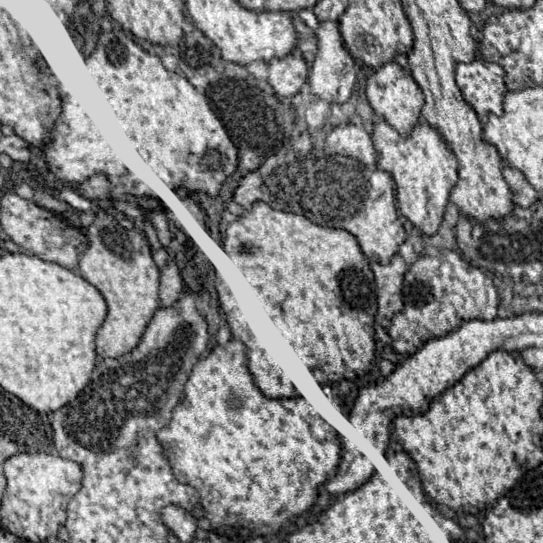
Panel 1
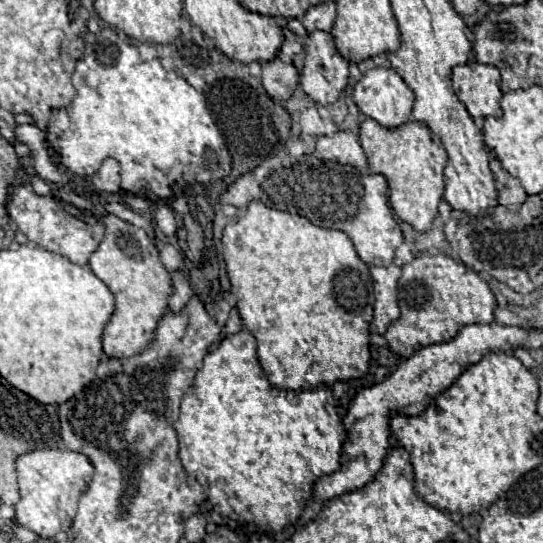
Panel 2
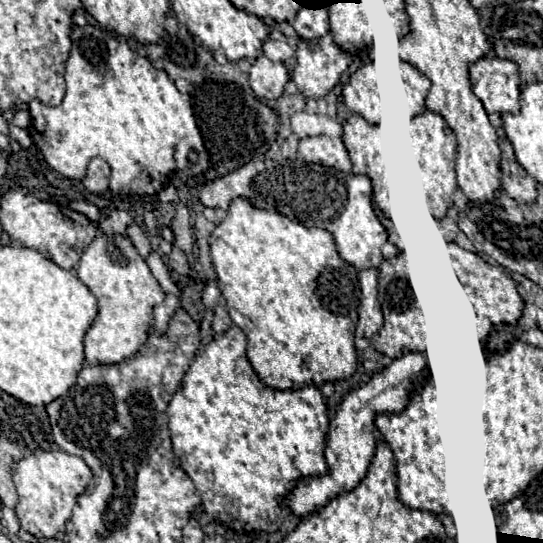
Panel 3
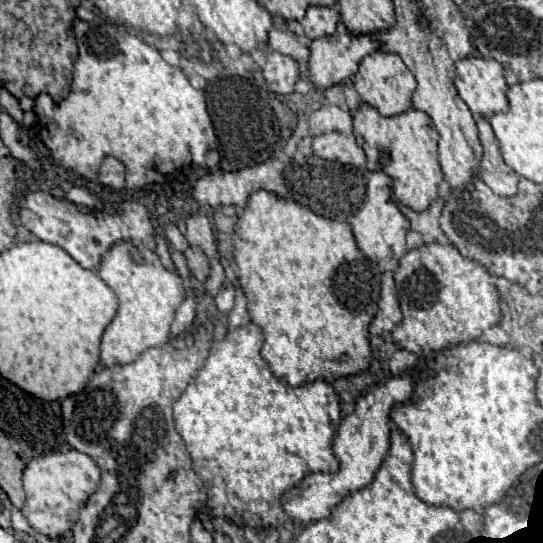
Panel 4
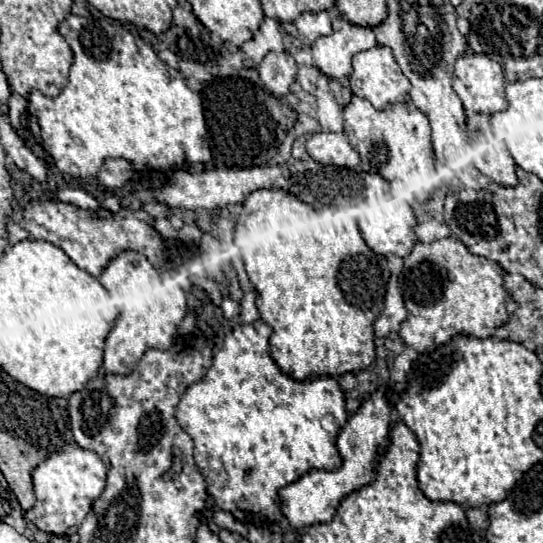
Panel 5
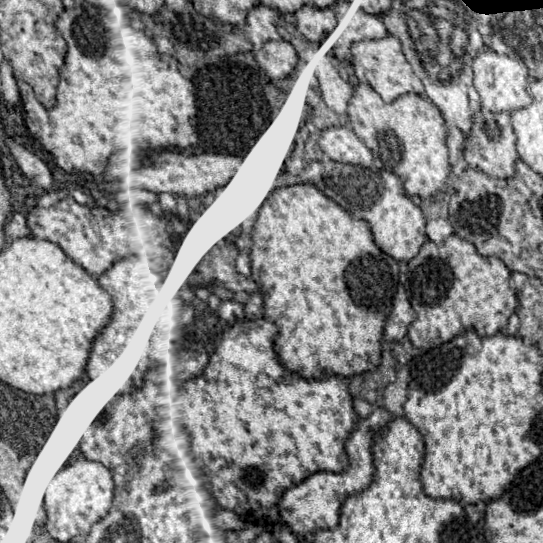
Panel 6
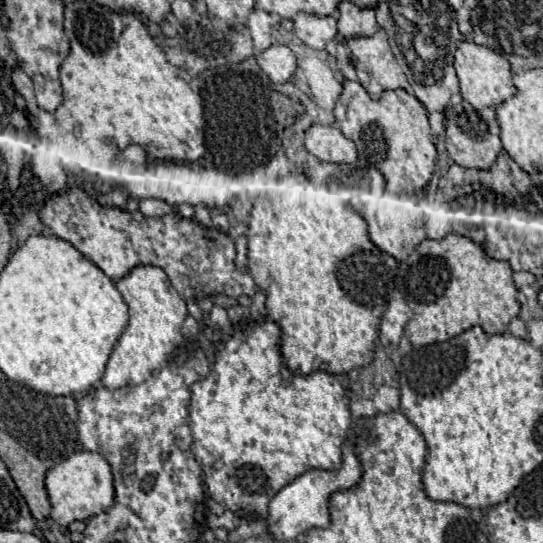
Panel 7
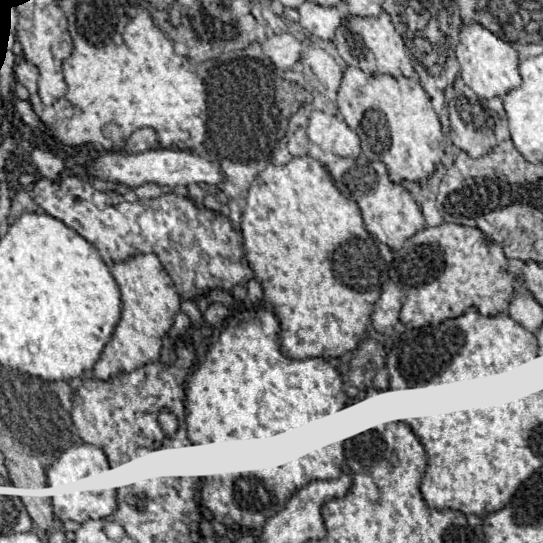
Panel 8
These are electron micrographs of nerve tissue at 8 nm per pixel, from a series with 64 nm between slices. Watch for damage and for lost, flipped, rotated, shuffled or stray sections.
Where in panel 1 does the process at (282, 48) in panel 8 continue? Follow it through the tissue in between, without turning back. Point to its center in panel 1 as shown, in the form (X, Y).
(290, 75)

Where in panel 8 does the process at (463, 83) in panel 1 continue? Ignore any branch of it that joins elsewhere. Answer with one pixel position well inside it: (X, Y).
(488, 64)

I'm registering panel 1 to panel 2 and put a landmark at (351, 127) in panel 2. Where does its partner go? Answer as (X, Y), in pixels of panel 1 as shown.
(361, 119)

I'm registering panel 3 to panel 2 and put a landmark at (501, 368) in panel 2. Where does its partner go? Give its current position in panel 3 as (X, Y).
(529, 363)

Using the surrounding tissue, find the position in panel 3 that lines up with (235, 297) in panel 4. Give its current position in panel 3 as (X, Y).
(220, 300)

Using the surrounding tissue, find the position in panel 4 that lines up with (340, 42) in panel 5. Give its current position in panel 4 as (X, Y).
(344, 40)

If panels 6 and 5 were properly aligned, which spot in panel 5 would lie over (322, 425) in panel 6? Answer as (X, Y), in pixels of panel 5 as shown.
(314, 422)

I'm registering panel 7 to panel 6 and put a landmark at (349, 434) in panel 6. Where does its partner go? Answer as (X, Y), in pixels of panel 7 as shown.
(342, 434)

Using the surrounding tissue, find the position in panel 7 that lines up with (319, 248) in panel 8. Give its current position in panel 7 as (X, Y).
(326, 258)

